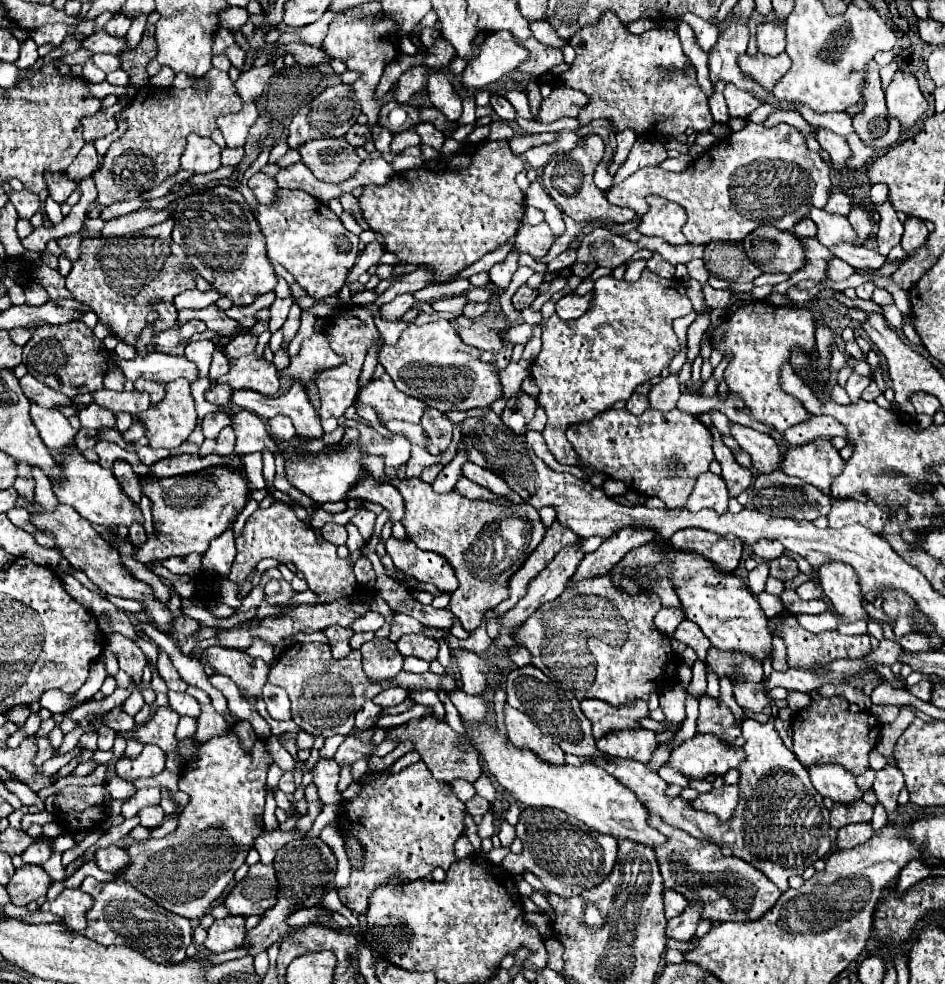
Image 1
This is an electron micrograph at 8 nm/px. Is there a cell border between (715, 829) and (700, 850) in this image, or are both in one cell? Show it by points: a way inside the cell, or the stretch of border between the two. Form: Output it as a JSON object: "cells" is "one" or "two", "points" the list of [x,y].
{"cells":"two","points":[[650,813],[657,814],[657,816],[660,816],[671,826],[680,828],[699,840],[706,840],[720,847]]}

